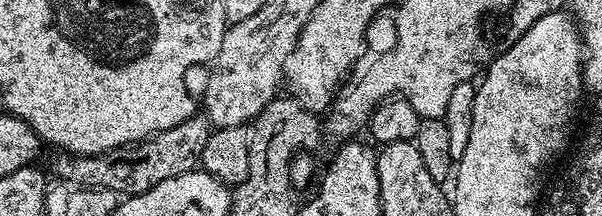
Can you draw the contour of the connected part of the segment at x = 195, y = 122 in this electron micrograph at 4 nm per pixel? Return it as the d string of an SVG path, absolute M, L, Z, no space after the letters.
M193 117L182 121L182 125L174 125L174 129L159 131L150 139L119 147L106 155L73 155L56 153L52 159L52 175L76 183L80 187L108 187L121 196L141 195L146 193L158 181L166 181L178 177L187 171L197 170L200 154L210 134L207 118Z

